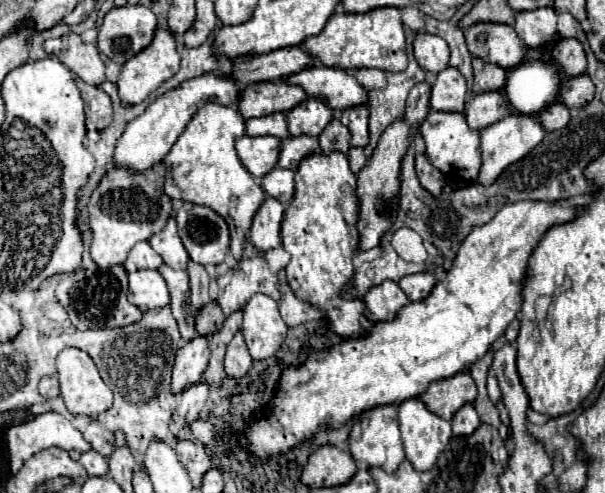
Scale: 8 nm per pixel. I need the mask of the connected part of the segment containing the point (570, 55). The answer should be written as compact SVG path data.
M577 38L561 40L553 48L553 62L561 68L561 74L567 76L567 78L581 76L585 72L585 66L587 66L583 46L579 44Z

